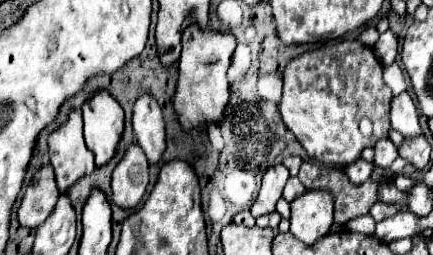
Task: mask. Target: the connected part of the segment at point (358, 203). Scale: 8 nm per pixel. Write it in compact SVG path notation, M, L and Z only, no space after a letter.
M304 161L298 179L308 191L328 191L334 197L334 223L340 225L358 215L366 215L376 203L374 179L362 185L352 185L338 167L324 167L314 161Z

